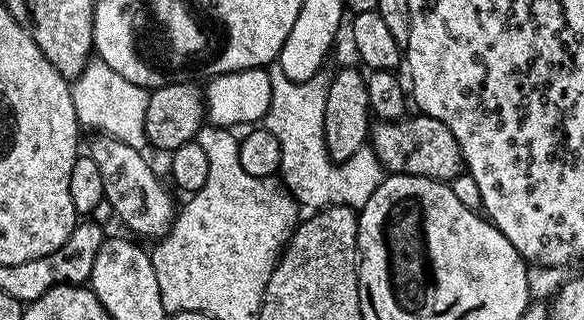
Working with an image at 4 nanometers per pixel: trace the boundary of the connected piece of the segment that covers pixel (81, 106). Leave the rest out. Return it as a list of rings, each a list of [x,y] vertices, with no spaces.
[[[88,61],[83,72],[70,82],[73,107],[77,111],[80,126],[87,125],[91,131],[121,139],[121,143],[129,143],[129,147],[143,151],[149,142],[145,135],[145,111],[147,110],[148,90],[134,85],[127,73],[113,71],[103,61]]]

